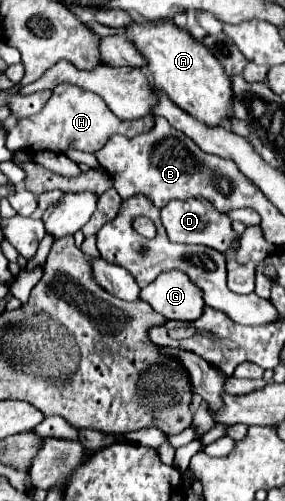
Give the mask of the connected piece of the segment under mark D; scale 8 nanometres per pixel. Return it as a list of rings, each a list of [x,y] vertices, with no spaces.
[[[172,199],[166,207],[160,209],[160,217],[170,241],[174,243],[198,243],[224,253],[234,239],[234,231],[230,227],[228,215],[214,209],[214,205],[210,205],[210,201],[206,199],[186,199],[186,201]]]

